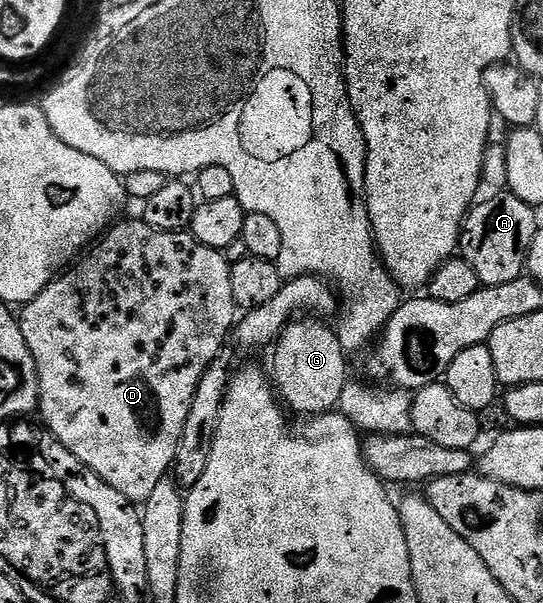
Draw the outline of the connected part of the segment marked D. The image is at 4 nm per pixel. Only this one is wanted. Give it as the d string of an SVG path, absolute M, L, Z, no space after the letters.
M140 219L124 221L114 224L96 242L95 248L88 256L78 260L68 271L62 272L34 301L24 306L20 310L19 320L23 339L27 339L27 347L35 359L37 403L39 414L41 413L42 419L45 420L42 421L44 428L48 429L59 443L63 443L63 447L67 447L71 455L75 455L90 471L99 475L99 479L115 487L119 495L126 497L130 503L144 503L147 495L155 491L159 479L166 477L172 470L173 462L177 460L179 443L187 427L187 415L191 411L195 391L209 366L220 358L217 356L220 355L225 340L228 337L230 340L239 320L239 310L231 295L231 261L230 258L225 258L228 256L222 250L199 243L188 231L164 233L147 227Z

